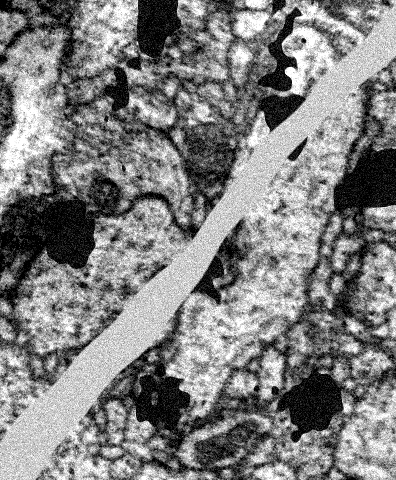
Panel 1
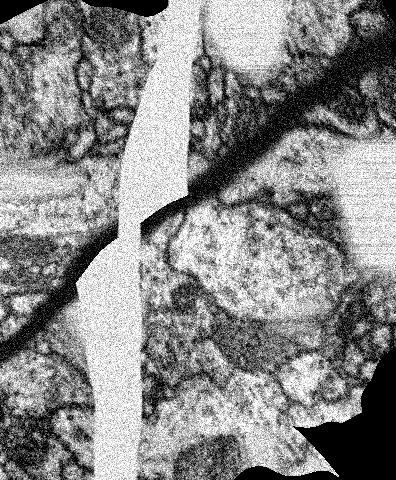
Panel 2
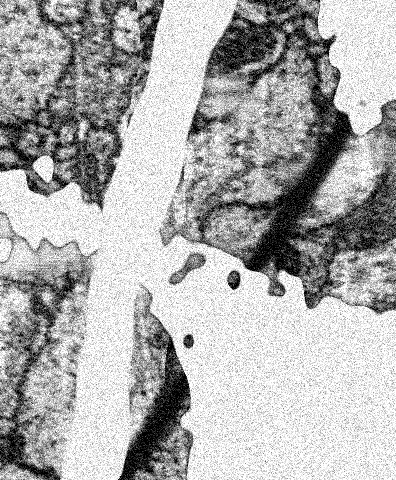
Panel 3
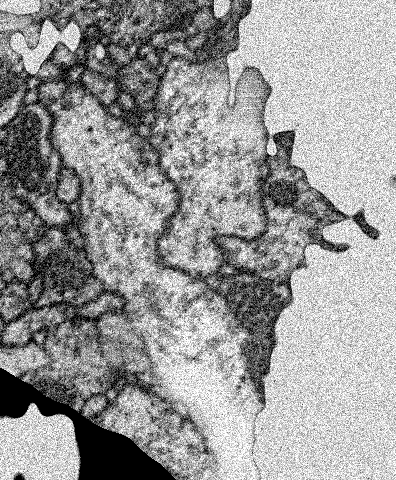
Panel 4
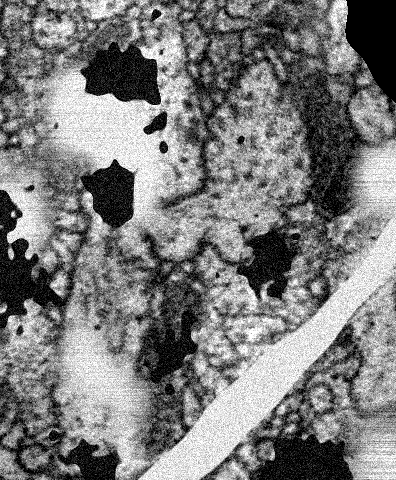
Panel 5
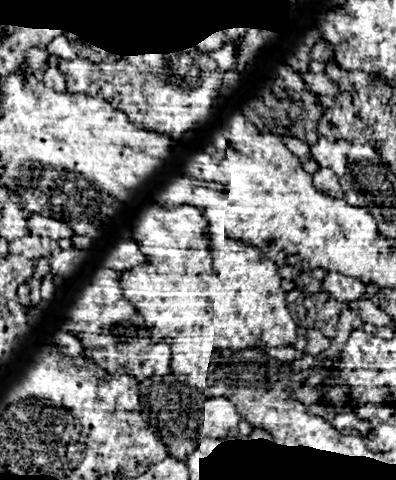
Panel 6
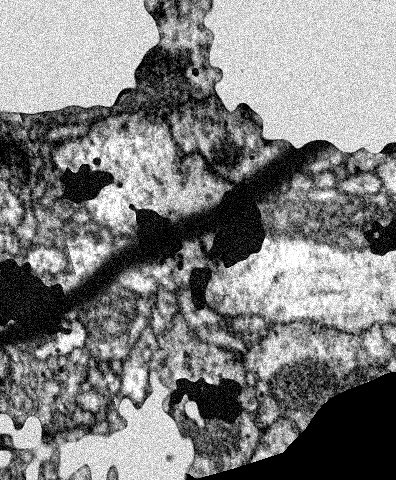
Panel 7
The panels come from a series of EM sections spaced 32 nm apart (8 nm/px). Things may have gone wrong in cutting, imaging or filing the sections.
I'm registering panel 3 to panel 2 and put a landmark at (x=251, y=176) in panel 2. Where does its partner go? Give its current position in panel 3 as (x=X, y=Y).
(x=266, y=164)

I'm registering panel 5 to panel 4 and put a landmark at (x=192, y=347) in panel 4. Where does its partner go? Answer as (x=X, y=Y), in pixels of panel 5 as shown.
(x=109, y=304)

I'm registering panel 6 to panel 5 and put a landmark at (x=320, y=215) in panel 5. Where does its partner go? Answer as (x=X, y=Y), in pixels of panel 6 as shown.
(x=147, y=377)

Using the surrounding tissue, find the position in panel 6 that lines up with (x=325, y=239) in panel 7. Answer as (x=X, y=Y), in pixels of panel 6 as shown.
(x=101, y=191)

